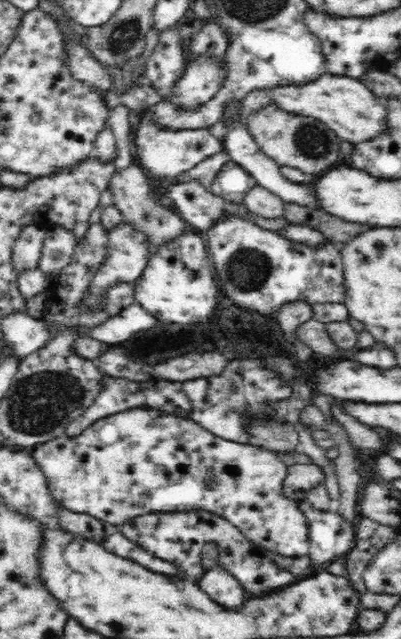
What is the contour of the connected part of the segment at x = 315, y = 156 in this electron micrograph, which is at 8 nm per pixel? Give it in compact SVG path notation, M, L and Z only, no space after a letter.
M270 103L265 108L253 112L246 127L259 148L279 166L295 166L301 172L317 174L329 168L331 164L344 160L340 153L341 138L318 118L291 114Z

